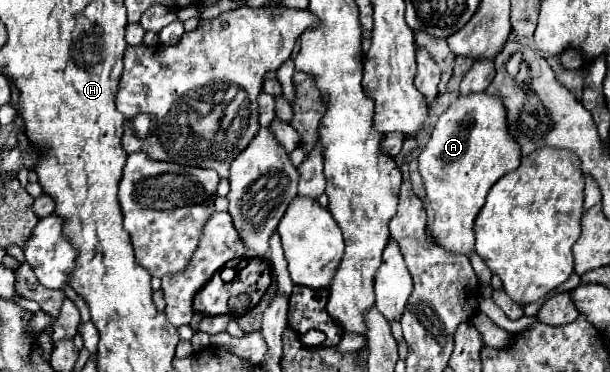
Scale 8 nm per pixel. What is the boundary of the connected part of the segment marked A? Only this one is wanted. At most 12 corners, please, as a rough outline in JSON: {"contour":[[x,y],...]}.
{"contour":[[458,97],[418,155],[436,245],[474,253],[520,165],[498,97]]}

